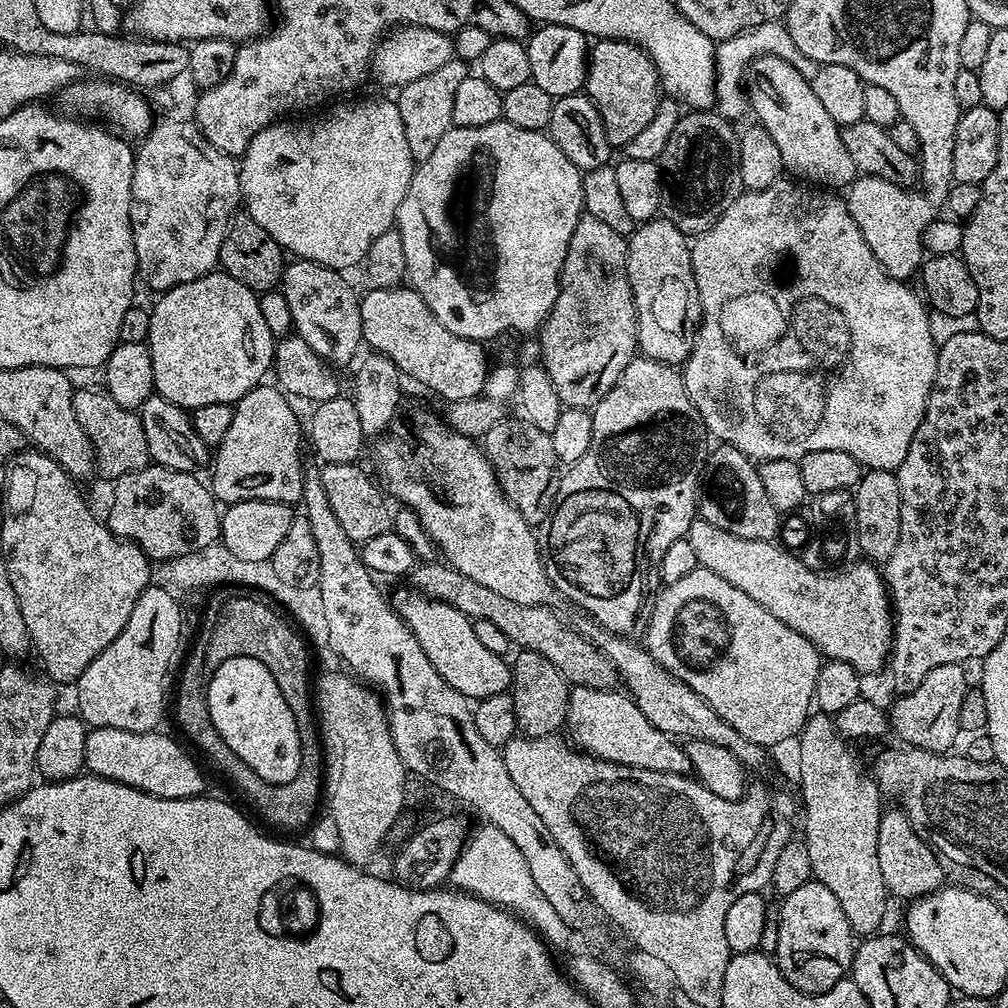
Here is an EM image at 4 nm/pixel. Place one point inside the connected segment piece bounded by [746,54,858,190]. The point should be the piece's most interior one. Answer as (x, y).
(809, 140)

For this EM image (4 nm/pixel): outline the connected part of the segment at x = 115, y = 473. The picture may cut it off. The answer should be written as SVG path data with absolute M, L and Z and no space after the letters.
M92 388L73 391L74 412L78 414L78 422L82 430L90 438L96 451L96 466L99 475L119 478L134 470L148 467L150 457L146 446L146 434L142 430L139 415L131 408L118 406L114 398L106 390L95 392Z

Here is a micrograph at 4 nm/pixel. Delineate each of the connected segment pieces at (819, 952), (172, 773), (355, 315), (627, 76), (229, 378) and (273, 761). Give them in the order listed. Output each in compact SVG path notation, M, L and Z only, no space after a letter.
M813 878L806 886L798 886L794 894L783 897L779 910L778 950L774 959L781 974L798 991L825 992L851 973L854 933L832 891Z
M94 728L89 731L86 738L84 766L93 776L122 782L126 786L158 798L181 800L201 795L205 791L204 776L200 773L199 766L192 761L193 753L181 744L168 736L163 736L160 730L131 732L113 728Z
M296 258L285 267L278 285L290 306L295 335L301 336L314 354L333 366L355 361L356 351L362 348L360 296L340 276L343 275L337 269Z
M596 40L588 54L586 95L594 102L613 146L630 142L654 118L662 99L660 75L652 59L625 40Z
M223 270L207 272L194 282L174 286L150 308L147 345L154 366L155 395L189 410L211 406L213 402L235 405L237 400L257 387L269 375L274 355L274 337L262 318L260 297Z
M226 658L211 669L207 681L208 709L214 730L222 734L226 746L267 784L285 784L300 769L300 735L274 674L258 658Z

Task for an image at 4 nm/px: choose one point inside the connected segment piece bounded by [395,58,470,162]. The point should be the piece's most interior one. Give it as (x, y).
(427, 104)

